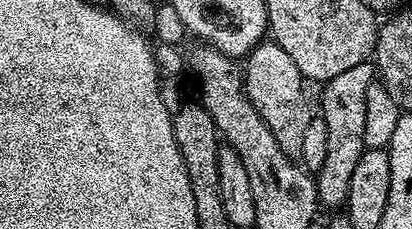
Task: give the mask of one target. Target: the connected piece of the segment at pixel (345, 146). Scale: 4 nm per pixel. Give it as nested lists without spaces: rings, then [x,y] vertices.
[[[366,62],[359,66],[351,66],[351,70],[343,70],[343,74],[335,74],[335,78],[324,81],[321,92],[320,119],[327,122],[327,158],[323,166],[315,173],[317,199],[329,210],[342,207],[347,198],[347,186],[351,186],[351,174],[359,158],[365,153],[363,130],[367,127],[367,90],[374,83],[375,68]]]

